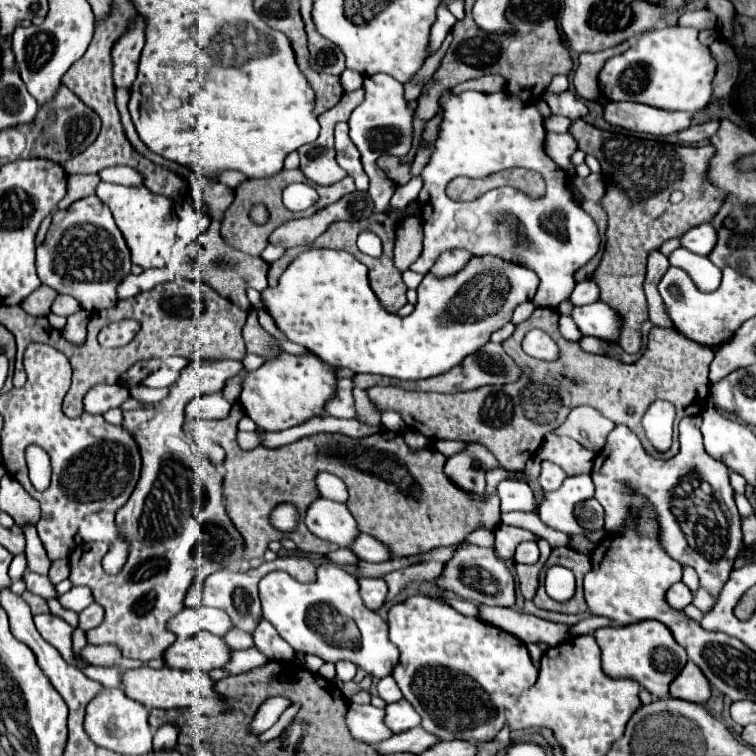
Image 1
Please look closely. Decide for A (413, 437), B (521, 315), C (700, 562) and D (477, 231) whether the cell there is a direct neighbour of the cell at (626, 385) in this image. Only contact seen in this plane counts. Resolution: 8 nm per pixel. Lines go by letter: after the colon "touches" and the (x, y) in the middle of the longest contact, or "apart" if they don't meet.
A: touches (421, 433)
B: touches (527, 318)
C: touches (630, 430)
D: touches (544, 307)

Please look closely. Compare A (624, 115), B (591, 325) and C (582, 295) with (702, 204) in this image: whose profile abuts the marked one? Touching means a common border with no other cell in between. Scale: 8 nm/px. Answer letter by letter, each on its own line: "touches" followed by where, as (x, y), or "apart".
A: touches (645, 135)
B: touches (619, 313)
C: touches (598, 286)

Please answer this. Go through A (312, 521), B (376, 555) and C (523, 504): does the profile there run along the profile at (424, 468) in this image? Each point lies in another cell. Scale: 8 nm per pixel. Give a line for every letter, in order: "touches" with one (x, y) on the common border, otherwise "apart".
A: touches (314, 533)
B: touches (380, 541)
C: touches (499, 502)

